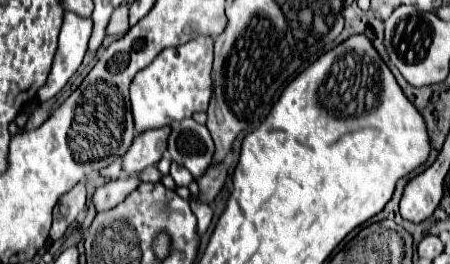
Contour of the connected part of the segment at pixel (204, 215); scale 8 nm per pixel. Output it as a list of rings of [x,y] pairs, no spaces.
[[[192,201],[190,207],[192,207],[192,213],[194,213],[196,219],[198,219],[196,233],[198,233],[198,235],[200,235],[200,233],[206,233],[208,225],[210,225],[210,221],[212,221],[212,207],[206,205],[206,203],[196,203],[196,201]]]

